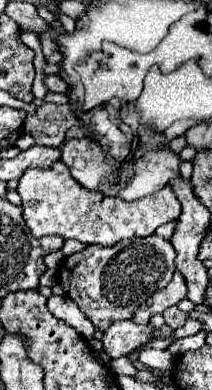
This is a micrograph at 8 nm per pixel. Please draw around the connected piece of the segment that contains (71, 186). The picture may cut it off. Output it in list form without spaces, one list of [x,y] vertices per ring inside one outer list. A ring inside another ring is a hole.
[[[58,161],[50,169],[28,169],[18,181],[18,193],[22,197],[22,209],[24,209],[24,221],[34,237],[44,235],[60,235],[64,239],[78,239],[84,245],[104,245],[112,247],[120,239],[132,239],[132,237],[148,237],[152,235],[160,225],[174,221],[180,217],[180,201],[176,199],[172,187],[162,187],[158,193],[152,193],[138,201],[122,201],[118,197],[104,197],[102,193],[92,193],[76,179],[72,179],[68,167]]]

